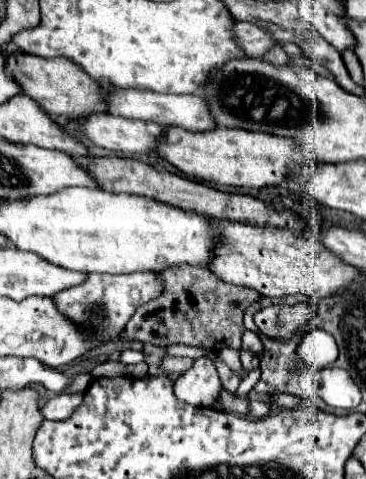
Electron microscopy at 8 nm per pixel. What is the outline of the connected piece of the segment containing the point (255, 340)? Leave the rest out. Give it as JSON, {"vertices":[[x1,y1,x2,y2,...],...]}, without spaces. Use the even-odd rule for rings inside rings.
{"vertices":[[245,330,242,336,242,349,249,350,254,354,262,352,262,342,260,342,260,338,256,336,256,333]]}

